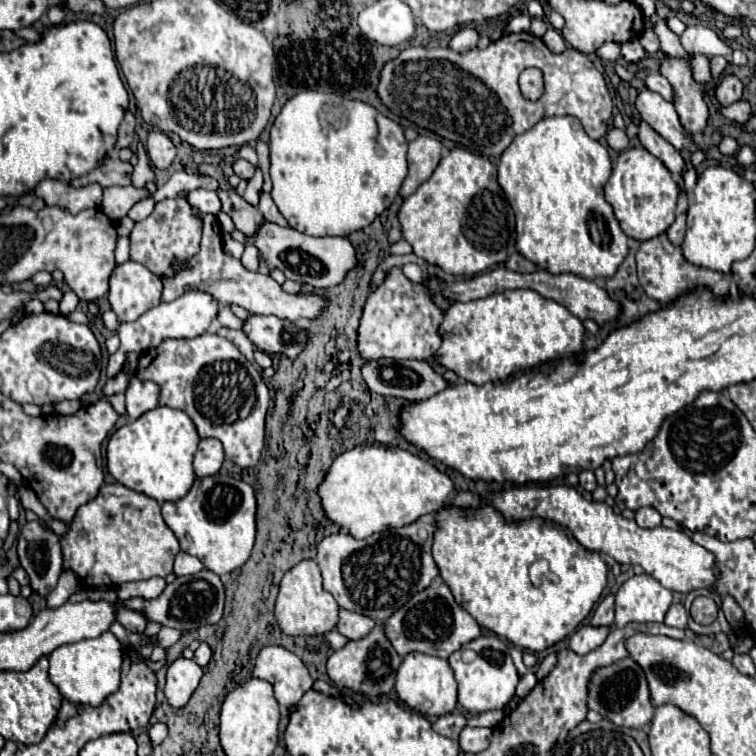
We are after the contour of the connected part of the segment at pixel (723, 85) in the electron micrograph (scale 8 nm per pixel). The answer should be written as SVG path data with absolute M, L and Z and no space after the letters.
M724 73L724 77L716 85L716 97L722 105L730 105L742 99L742 81L734 73Z

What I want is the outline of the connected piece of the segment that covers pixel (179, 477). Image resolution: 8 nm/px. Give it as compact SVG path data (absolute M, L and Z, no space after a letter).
M156 407L114 431L106 447L106 467L118 483L132 491L144 493L158 503L178 501L194 483L196 475L192 469L192 457L198 449L198 441L196 427L184 411Z

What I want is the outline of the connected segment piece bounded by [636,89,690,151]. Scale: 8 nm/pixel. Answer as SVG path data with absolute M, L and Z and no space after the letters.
M644 89L636 97L636 109L640 117L656 131L660 133L668 143L672 143L678 151L690 145L690 135L682 131L682 125L678 123L678 113L672 103L662 99L662 95Z

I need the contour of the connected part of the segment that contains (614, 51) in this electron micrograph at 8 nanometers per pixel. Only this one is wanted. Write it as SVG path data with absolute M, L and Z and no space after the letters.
M604 43L604 45L596 51L596 55L598 55L600 59L606 59L606 61L616 61L616 59L620 59L620 45L618 45L618 43Z

